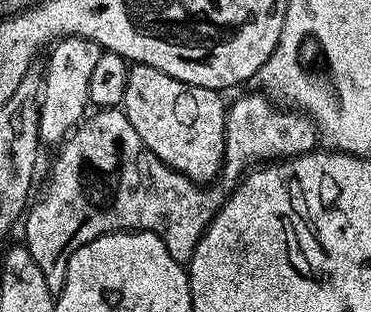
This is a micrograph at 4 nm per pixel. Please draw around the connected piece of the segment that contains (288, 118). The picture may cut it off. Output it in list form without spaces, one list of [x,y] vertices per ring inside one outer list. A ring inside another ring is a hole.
[[[258,91],[248,92],[230,102],[229,152],[217,180],[206,187],[161,163],[141,143],[141,135],[133,131],[133,123],[119,107],[92,112],[58,146],[59,154],[51,165],[51,182],[39,198],[30,202],[22,222],[22,240],[29,255],[33,255],[33,263],[41,267],[51,293],[57,295],[61,291],[73,251],[106,233],[155,233],[169,247],[173,259],[190,262],[203,232],[252,166],[300,157],[316,148],[315,122],[308,114],[291,107],[278,109],[272,98]]]

